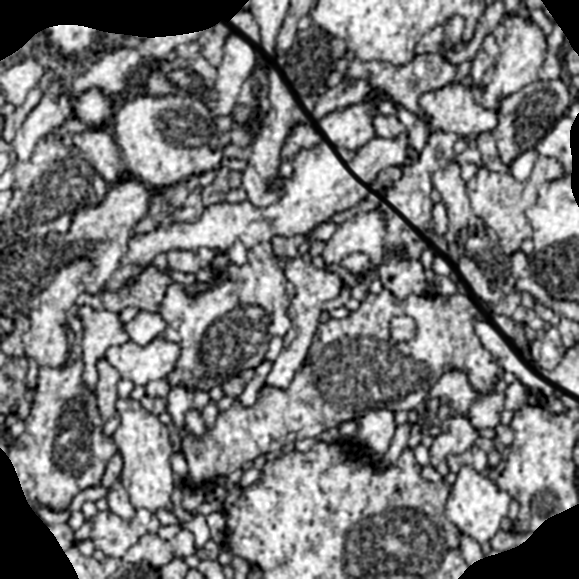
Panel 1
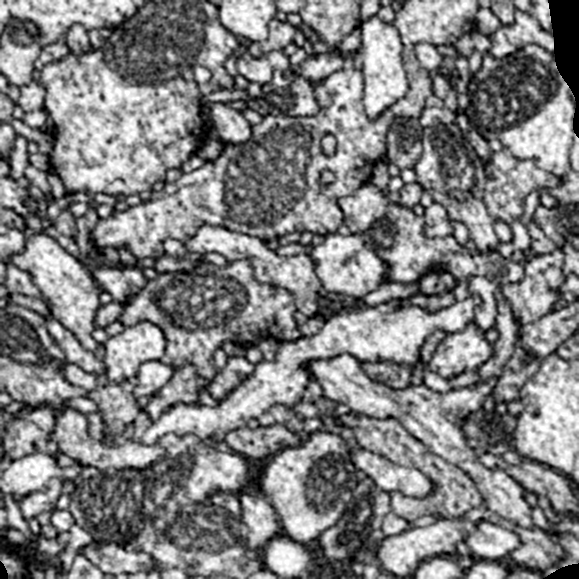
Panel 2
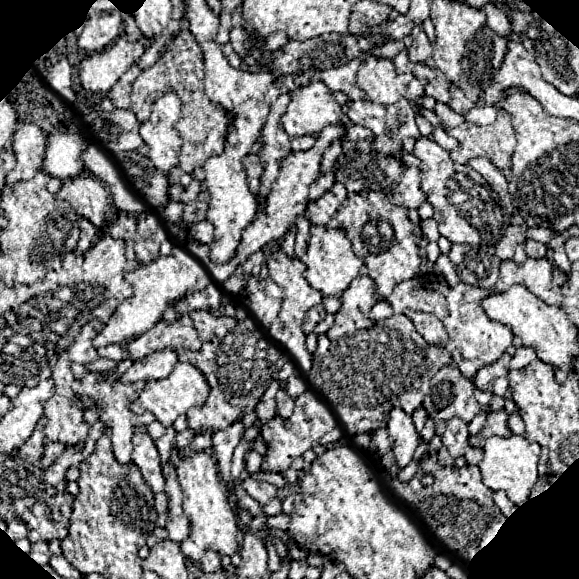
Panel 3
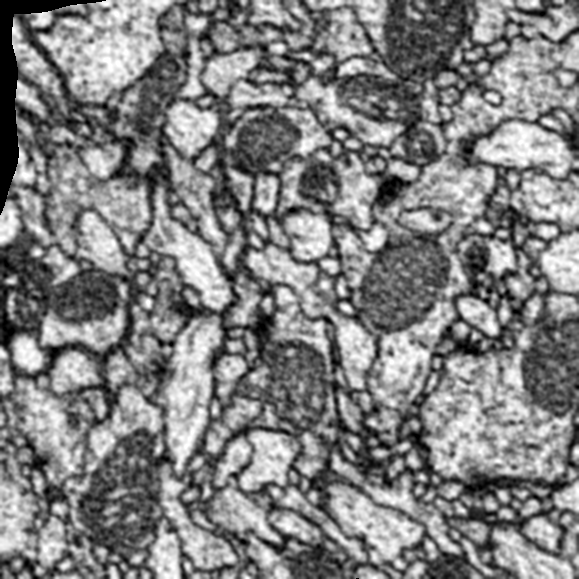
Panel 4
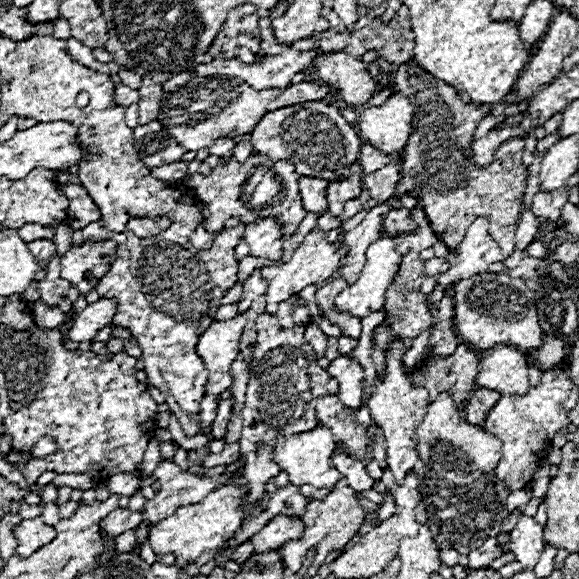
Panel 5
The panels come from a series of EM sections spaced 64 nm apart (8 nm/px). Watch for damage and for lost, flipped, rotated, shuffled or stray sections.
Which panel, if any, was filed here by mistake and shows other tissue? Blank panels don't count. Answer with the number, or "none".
none

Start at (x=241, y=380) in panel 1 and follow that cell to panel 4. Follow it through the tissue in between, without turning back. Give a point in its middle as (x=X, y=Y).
(x=353, y=419)

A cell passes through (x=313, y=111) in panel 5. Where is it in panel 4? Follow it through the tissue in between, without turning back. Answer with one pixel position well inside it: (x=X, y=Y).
(x=262, y=140)

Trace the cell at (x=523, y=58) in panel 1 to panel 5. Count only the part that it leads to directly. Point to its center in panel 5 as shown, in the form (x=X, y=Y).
(x=301, y=19)

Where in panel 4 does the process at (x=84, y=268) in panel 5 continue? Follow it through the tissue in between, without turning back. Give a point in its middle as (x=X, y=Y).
(x=487, y=260)

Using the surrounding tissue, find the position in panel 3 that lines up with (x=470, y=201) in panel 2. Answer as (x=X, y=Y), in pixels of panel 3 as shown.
(x=447, y=172)

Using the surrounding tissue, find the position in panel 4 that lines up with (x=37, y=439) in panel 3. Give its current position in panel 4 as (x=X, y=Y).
(x=194, y=575)

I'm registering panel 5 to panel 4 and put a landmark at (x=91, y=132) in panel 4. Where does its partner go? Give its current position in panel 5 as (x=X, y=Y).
(x=487, y=132)

